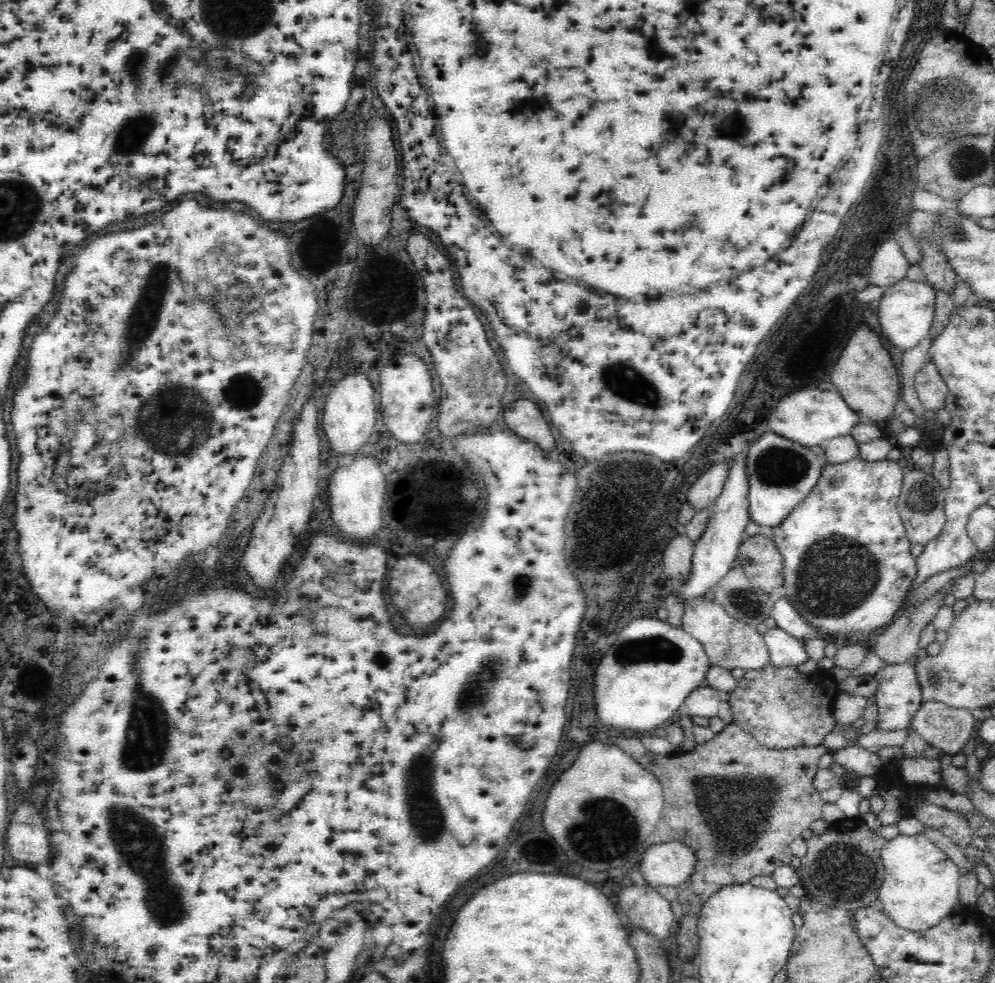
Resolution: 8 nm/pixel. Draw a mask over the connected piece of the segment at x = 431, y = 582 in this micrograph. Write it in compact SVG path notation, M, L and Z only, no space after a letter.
M404 556L396 562L394 570L390 572L389 584L386 590L390 590L390 594L394 596L394 602L400 608L408 610L408 622L414 628L422 628L428 626L432 622L436 622L444 612L446 612L446 600L448 600L448 590L442 584L442 578L438 574L438 570L434 570L432 564L428 564L426 560L418 558L418 556Z

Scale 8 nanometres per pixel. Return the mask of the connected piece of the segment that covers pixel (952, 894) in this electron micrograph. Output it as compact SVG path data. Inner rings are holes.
M904 835L887 840L881 850L885 877L878 889L877 905L896 926L923 932L936 927L958 904L960 871L957 864L926 835Z

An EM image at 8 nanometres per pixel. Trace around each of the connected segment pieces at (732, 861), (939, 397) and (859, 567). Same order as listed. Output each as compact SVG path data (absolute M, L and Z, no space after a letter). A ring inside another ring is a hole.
M734 722L728 724L722 732L715 734L712 740L702 744L697 743L692 750L682 752L675 750L673 753L666 756L654 754L648 751L646 756L640 758L639 763L650 773L654 773L654 777L660 781L662 791L664 791L664 808L658 822L656 823L654 832L647 838L647 845L660 844L666 841L676 840L690 845L698 857L698 862L694 866L694 872L690 875L688 880L677 886L678 902L682 904L684 915L678 920L680 923L680 932L678 932L678 948L679 959L683 961L697 961L696 956L699 952L699 937L698 937L698 918L701 914L701 909L704 907L705 902L719 889L729 884L744 884L754 876L768 876L776 868L784 865L789 865L792 858L792 851L790 851L790 844L795 838L800 837L803 830L810 828L815 820L822 819L822 810L824 800L820 797L820 791L816 790L813 785L813 780L818 767L818 759L823 754L826 754L826 747L824 745L818 746L800 746L783 748L782 750L768 748L766 745L760 744L752 735L744 730L741 730Z
M928 359L922 369L915 374L914 386L926 412L936 412L944 408L945 398L949 393L948 385L942 379L934 361Z
M857 457L843 464L828 463L808 497L780 525L772 527L774 544L782 555L782 592L803 619L821 632L847 636L874 628L883 630L897 617L900 606L909 601L906 595L915 584L918 569L897 510L906 471L888 459L869 462ZM838 478L840 484L832 486L830 480Z

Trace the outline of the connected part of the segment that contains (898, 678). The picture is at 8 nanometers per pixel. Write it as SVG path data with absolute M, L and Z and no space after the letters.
M916 655L910 657L906 662L900 664L886 665L875 674L879 685L875 704L878 706L877 722L879 722L878 732L884 730L907 729L910 718L914 712L922 706L922 691L920 691L920 681L916 673Z

